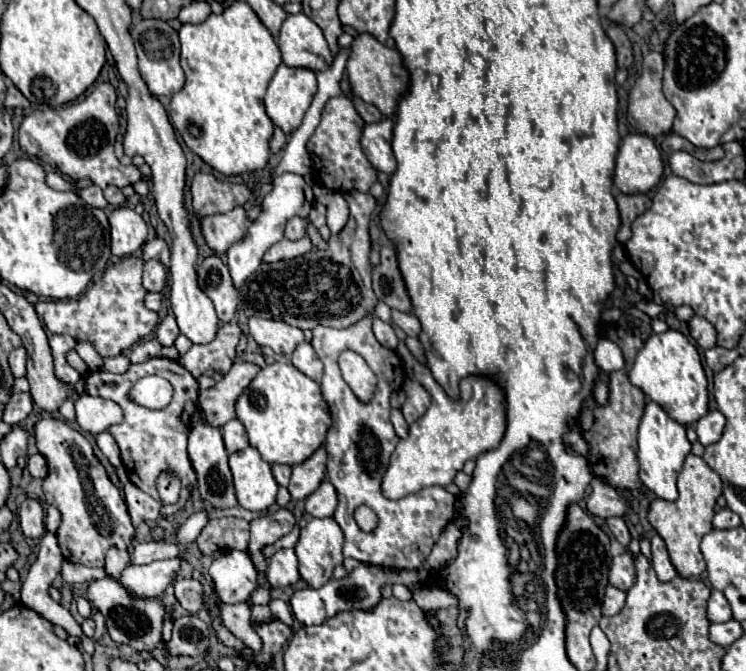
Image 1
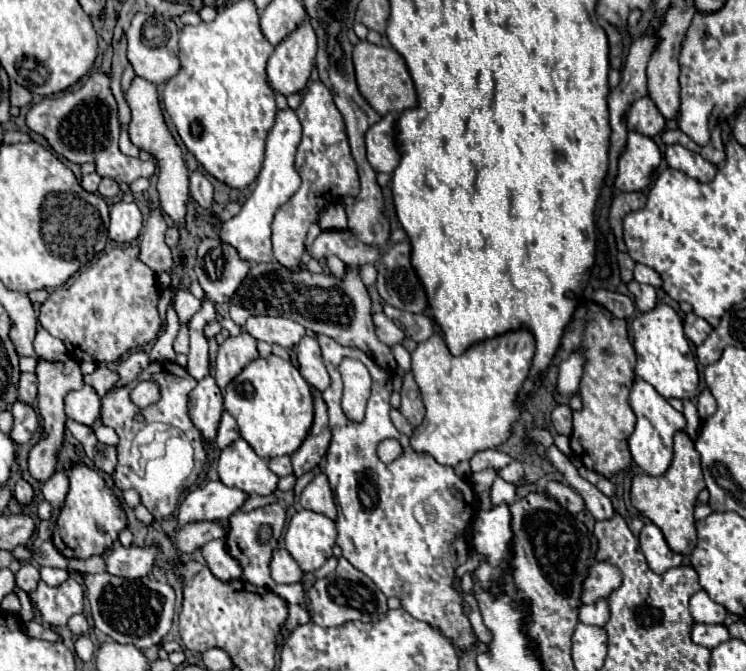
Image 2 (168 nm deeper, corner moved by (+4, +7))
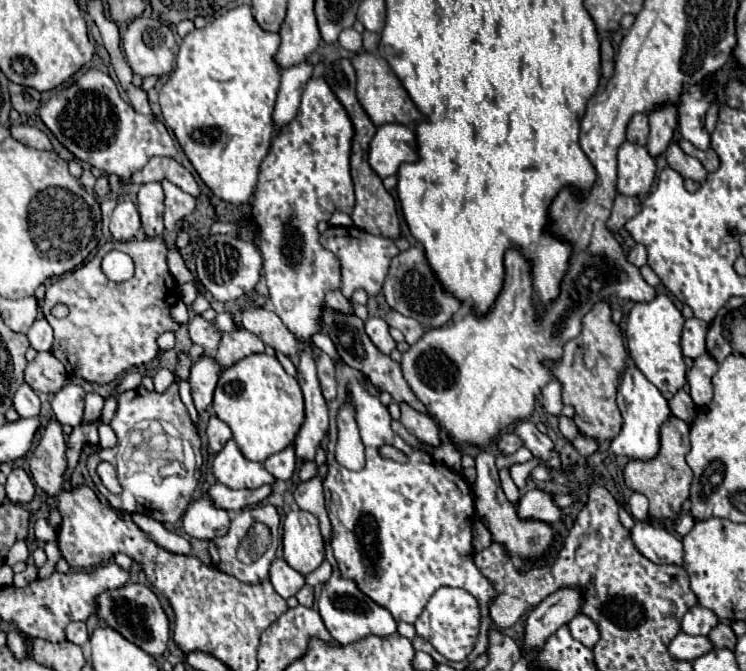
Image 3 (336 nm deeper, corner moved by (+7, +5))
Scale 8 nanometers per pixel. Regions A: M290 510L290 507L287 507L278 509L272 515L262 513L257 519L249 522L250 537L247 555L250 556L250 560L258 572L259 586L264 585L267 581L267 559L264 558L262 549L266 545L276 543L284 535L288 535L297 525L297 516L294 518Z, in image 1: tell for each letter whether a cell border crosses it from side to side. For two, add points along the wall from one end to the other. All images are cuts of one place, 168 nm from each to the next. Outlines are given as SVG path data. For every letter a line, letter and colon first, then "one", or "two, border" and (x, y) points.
A: one

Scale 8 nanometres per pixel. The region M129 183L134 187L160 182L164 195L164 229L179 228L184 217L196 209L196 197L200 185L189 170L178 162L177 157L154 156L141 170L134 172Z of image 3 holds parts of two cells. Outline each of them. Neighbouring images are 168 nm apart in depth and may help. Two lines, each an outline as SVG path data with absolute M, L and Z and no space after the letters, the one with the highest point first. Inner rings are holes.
M154 156L144 168L134 172L128 182L134 187L139 187L151 182L161 183L163 180L169 180L190 196L200 196L199 183L193 178L192 173L178 162L177 157Z
M169 180L161 181L164 191L164 229L171 231L179 228L184 222L184 217L192 214L196 209L196 197L182 192L177 186L171 184Z

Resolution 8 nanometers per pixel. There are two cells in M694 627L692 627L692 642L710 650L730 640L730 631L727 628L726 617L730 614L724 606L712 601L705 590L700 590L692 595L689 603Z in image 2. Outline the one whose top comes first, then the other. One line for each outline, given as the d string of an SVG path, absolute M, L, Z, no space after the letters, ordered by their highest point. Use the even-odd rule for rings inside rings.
M700 590L692 595L689 603L690 613L692 613L695 623L704 623L704 625L720 625L726 623L730 614L724 609L724 606L712 601L705 590Z
M694 623L691 632L692 642L696 645L704 646L710 650L716 648L730 640L730 631L728 631L727 624L720 625L704 625L704 623Z

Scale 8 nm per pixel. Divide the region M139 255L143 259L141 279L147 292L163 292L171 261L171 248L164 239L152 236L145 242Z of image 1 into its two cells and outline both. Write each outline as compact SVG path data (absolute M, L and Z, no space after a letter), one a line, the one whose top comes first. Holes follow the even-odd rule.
M152 236L145 242L143 248L141 248L139 255L143 261L150 259L159 259L165 268L169 268L171 261L171 248L168 247L168 243L164 239L160 239L157 236Z
M159 259L143 261L143 272L141 279L147 292L163 292L167 282L168 269L162 265Z

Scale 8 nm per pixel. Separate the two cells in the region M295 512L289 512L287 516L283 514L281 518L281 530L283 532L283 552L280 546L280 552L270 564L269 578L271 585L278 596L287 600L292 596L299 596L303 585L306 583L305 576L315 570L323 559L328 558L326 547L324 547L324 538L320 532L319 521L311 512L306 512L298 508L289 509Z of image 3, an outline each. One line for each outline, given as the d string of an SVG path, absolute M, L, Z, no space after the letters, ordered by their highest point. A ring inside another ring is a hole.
M298 508L289 509L294 510L295 512L289 512L287 516L283 514L281 518L281 530L280 533L283 532L283 552L280 546L280 552L285 559L285 562L303 574L303 576L307 576L315 570L323 559L328 558L326 551L326 547L324 547L324 538L320 532L319 521L316 516L313 516L311 512L306 512L305 510L301 510Z
M278 555L271 562L268 580L270 580L277 595L285 600L292 596L299 596L306 583L305 576L291 568L281 555Z

